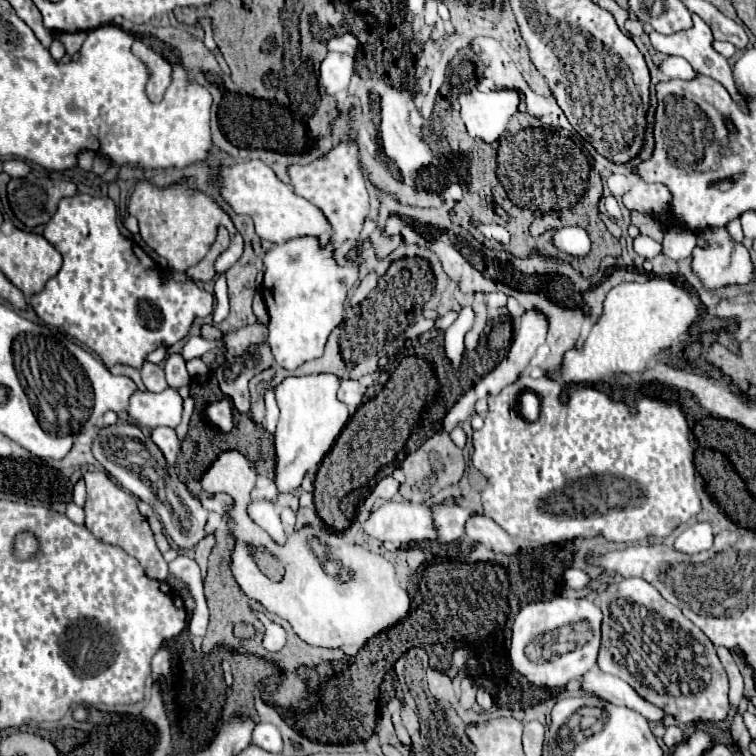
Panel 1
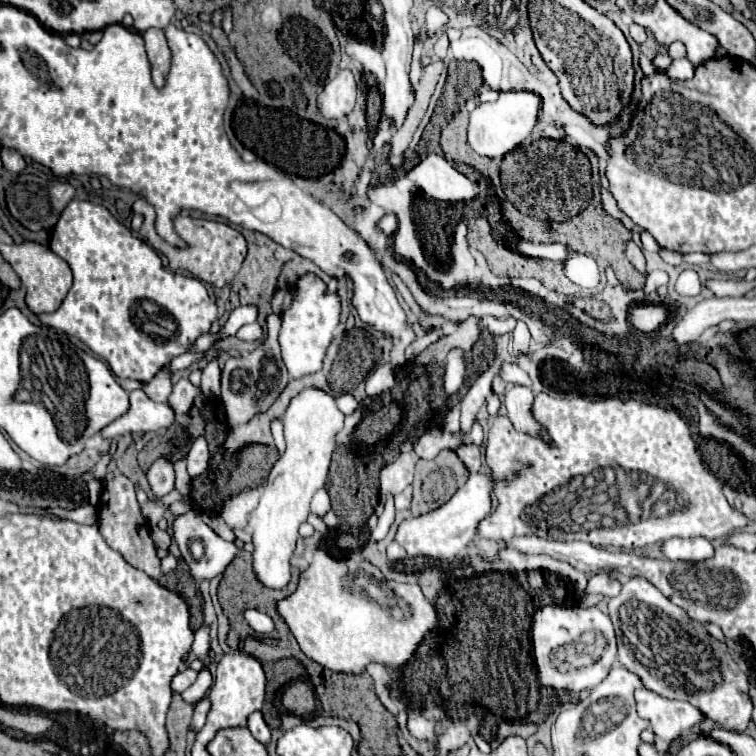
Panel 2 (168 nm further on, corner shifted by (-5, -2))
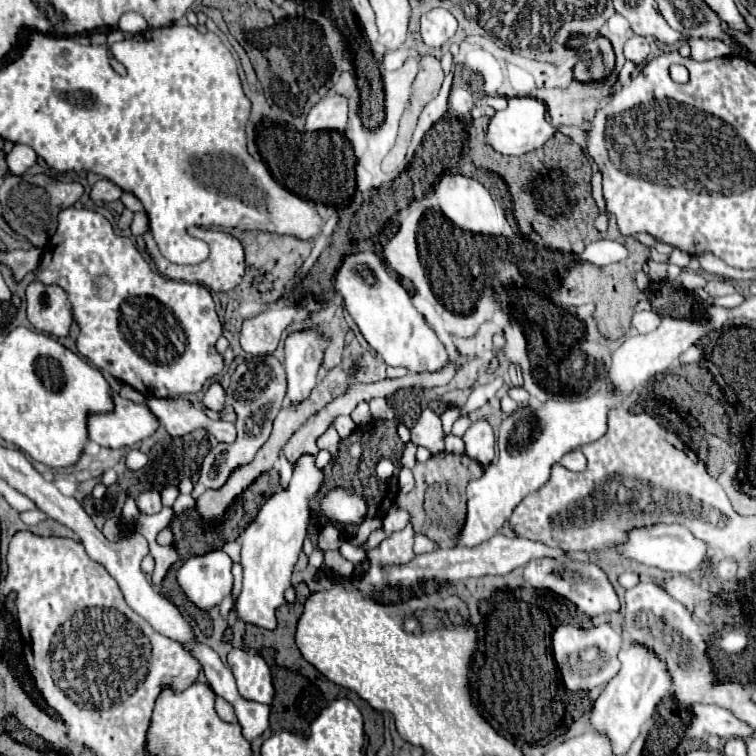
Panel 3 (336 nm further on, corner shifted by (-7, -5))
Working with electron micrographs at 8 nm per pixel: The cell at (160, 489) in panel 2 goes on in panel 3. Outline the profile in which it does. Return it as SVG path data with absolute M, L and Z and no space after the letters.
M147 491L147 493L143 493L143 495L137 499L137 509L139 509L139 513L145 513L145 515L151 515L151 513L161 511L159 491Z

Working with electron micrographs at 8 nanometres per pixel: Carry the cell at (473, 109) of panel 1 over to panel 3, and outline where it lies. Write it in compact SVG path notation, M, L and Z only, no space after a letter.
M515 97L509 99L509 107L505 111L495 113L487 127L487 143L503 153L503 155L523 155L543 147L549 139L553 139L555 127L545 119L545 105L531 97Z

